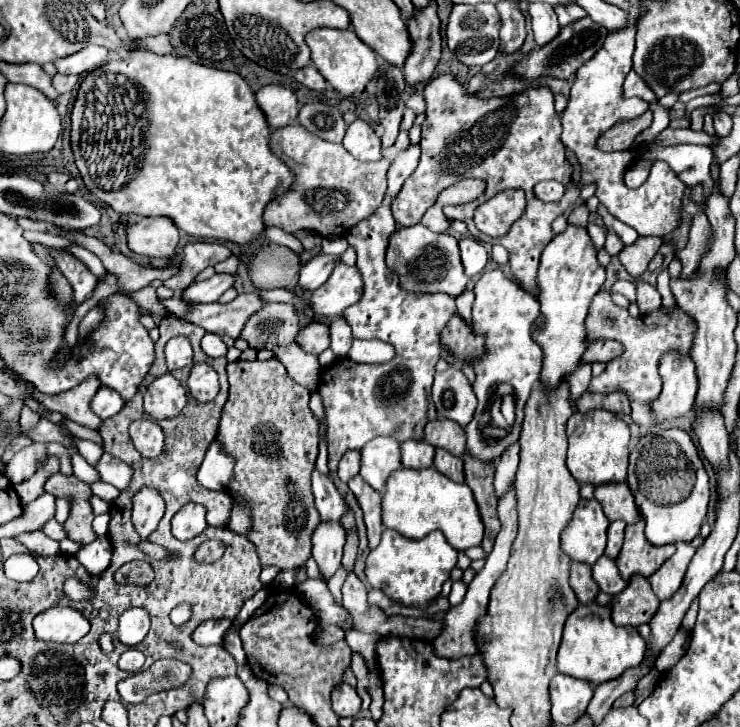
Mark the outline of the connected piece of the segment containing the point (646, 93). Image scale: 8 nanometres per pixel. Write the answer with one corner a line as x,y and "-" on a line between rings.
630,71
626,75
626,81
624,81
624,97
640,97
644,101
654,101
656,99
654,91
644,83
644,79
640,79
636,75
636,71

